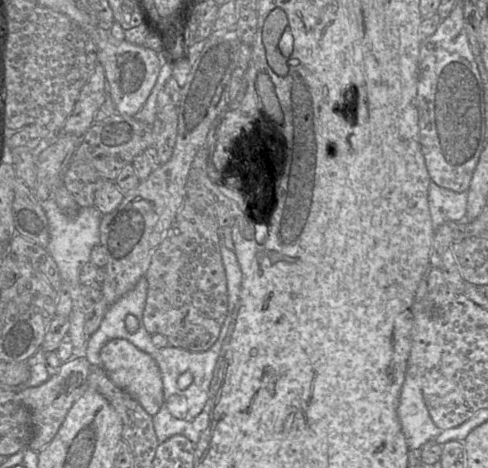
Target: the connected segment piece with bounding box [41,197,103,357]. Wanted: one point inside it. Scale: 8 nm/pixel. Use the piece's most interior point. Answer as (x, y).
(71, 240)

